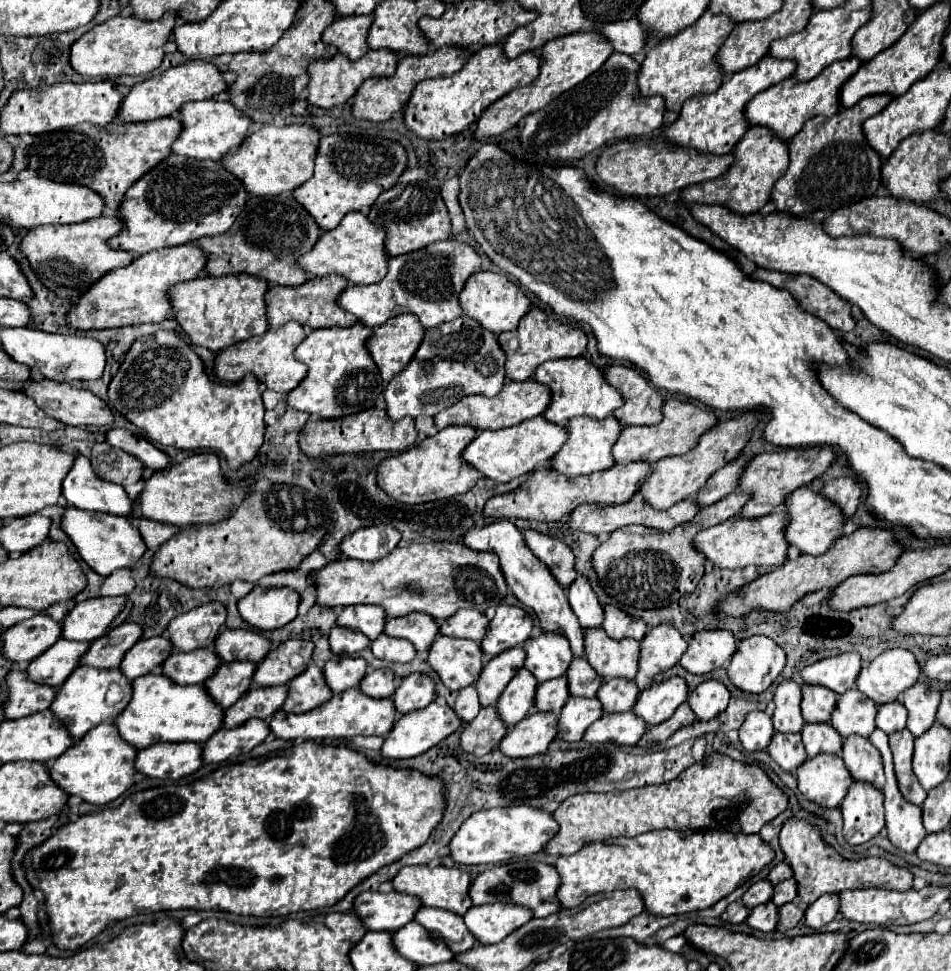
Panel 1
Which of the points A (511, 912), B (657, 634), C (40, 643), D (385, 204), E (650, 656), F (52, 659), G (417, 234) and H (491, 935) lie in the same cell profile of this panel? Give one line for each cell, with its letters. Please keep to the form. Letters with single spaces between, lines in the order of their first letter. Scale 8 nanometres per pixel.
A H
B E
C
D G
F

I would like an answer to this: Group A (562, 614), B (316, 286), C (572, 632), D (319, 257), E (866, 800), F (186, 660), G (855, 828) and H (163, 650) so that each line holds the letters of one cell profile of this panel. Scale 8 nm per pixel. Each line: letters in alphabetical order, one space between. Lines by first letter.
A C
B
D
E G
F
H

